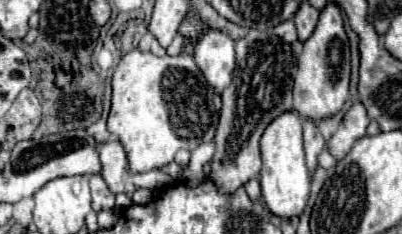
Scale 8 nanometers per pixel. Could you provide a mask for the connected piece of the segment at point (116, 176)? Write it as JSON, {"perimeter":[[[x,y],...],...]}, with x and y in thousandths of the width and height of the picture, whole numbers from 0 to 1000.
{"perimeter":[[[274,594],[249,628],[249,679],[259,697],[254,756],[279,825],[328,833],[348,799],[398,808],[433,774],[423,748],[413,748],[398,722],[378,722],[363,739],[323,739],[313,637],[294,594]]]}

